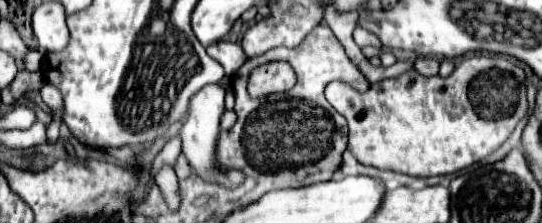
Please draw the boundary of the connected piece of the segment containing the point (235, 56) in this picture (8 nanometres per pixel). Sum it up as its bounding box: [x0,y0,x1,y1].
[206,42,246,76]

